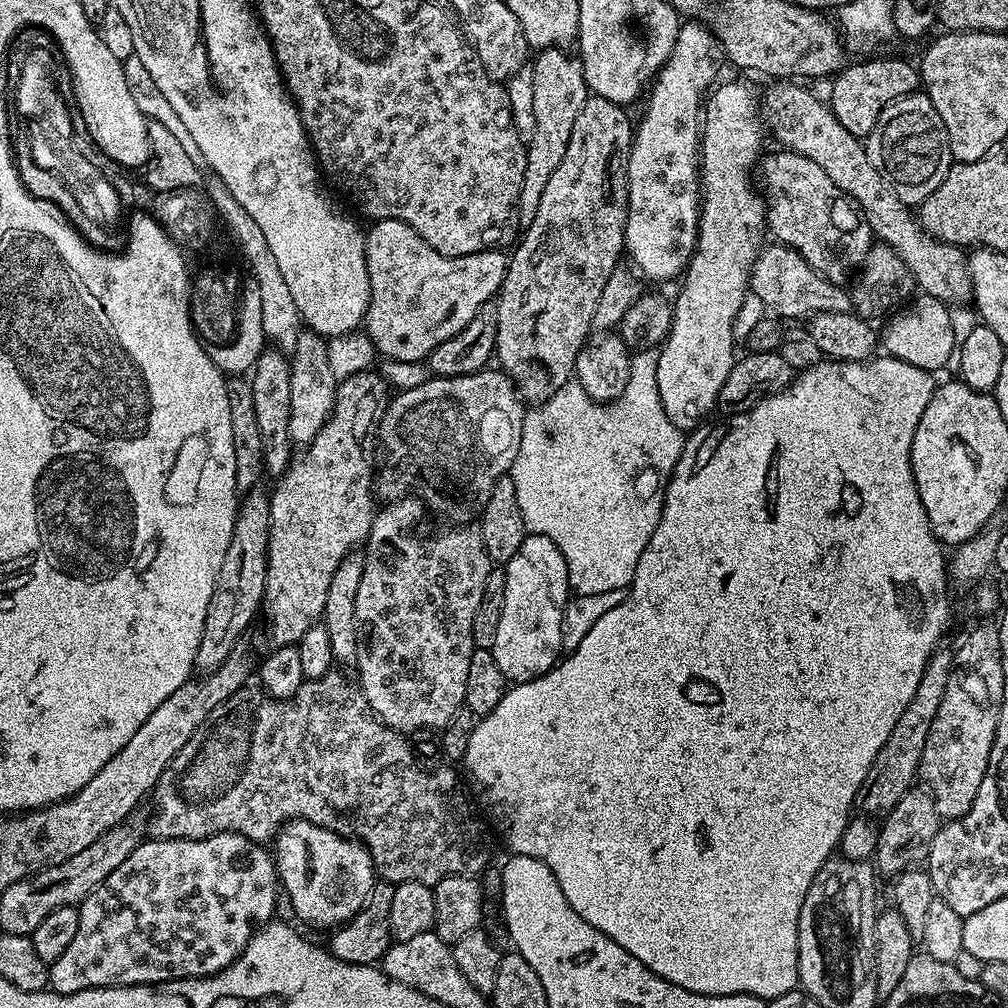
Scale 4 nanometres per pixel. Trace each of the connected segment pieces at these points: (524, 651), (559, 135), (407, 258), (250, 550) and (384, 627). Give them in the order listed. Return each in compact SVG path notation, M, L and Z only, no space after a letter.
M528 534L518 546L518 554L508 560L504 577L506 602L491 650L505 681L525 684L546 675L562 656L562 618L570 599L566 558L562 558L562 550L550 538Z
M541 48L531 61L532 81L534 82L534 138L527 141L526 178L522 178L520 201L516 209L520 212L521 225L534 222L534 214L538 214L538 202L542 202L542 190L546 190L546 182L558 170L558 162L566 154L566 146L570 146L570 130L574 130L574 118L578 118L578 110L590 95L588 83L584 77L584 64L579 55L563 48Z
M378 220L371 227L364 237L366 270L370 274L370 302L364 315L363 331L381 357L389 356L404 364L412 364L415 360L427 361L428 355L439 344L458 334L458 330L462 330L462 326L478 314L478 306L482 306L482 302L493 299L499 293L508 273L509 257L500 250L469 256L443 256L406 222Z
M253 490L239 501L236 510L236 521L234 522L234 530L230 538L230 546L226 546L226 558L222 558L222 570L218 570L218 578L214 582L214 594L208 596L208 605L206 606L206 622L200 628L202 634L202 642L198 646L198 654L196 655L195 671L200 674L207 674L218 670L218 666L222 666L222 662L226 662L226 658L230 654L230 650L234 650L236 645L245 639L244 631L252 624L252 619L257 619L258 613L261 611L264 602L264 587L266 586L266 570L268 569L268 539L270 538L270 499L267 495L264 496L260 490Z
M409 494L387 503L381 512L379 509L373 515L372 529L362 548L364 569L362 570L362 582L358 585L358 602L356 603L356 621L360 641L355 667L360 668L360 676L358 675L360 689L363 690L366 702L370 702L374 714L380 721L401 734L411 734L419 728L443 730L450 722L450 718L454 718L456 711L464 707L466 673L470 671L470 654L474 647L472 642L474 614L478 614L478 602L482 602L482 590L486 590L488 571L494 567L492 559L486 554L486 546L480 537L479 527L452 526L445 536L432 536L429 540L416 536L416 523L423 518L424 512L426 513L425 505L415 495Z

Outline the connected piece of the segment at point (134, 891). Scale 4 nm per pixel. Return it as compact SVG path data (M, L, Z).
M219 832L213 836L207 836L201 840L153 840L145 839L144 843L137 846L134 854L106 878L92 891L85 900L81 900L78 907L78 934L70 946L66 946L62 958L58 958L50 965L48 970L48 982L51 991L66 994L74 994L78 990L90 990L91 988L115 988L118 984L160 984L164 980L185 980L186 978L198 978L199 976L213 976L220 972L230 962L234 962L246 950L253 932L258 925L263 926L277 915L276 892L278 896L278 873L273 857L269 849L263 844L256 844L250 838L246 838L237 832Z

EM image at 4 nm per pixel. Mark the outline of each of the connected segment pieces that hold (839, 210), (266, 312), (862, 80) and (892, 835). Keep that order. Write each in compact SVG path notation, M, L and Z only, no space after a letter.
M776 150L758 164L758 180L766 201L766 224L779 243L792 248L832 284L847 285L863 269L872 253L872 228L852 199L834 186L826 170L797 152Z
M209 179L206 191L209 198L212 199L212 204L216 207L216 214L220 217L221 225L231 239L233 236L243 256L250 264L251 277L258 282L265 337L281 351L290 352L302 331L302 321L297 307L294 306L291 291L282 277L282 270L278 270L278 262L275 261L274 254L270 254L270 246L267 245L266 238L262 238L262 230L259 229L258 222L254 222L254 218L250 214L246 214L246 210L242 210L242 206L238 206L234 194L230 194L230 190L226 190L226 186L220 180Z
M880 56L877 60L860 58L857 64L849 63L836 73L832 84L830 107L834 118L842 122L842 127L850 134L867 138L874 130L874 122L886 110L886 106L904 96L910 96L921 87L922 81L917 65L908 60L895 60L892 56Z
M920 786L909 788L908 793L887 812L880 824L880 837L874 857L875 871L881 877L895 878L901 872L923 865L941 826L942 821L932 795Z

